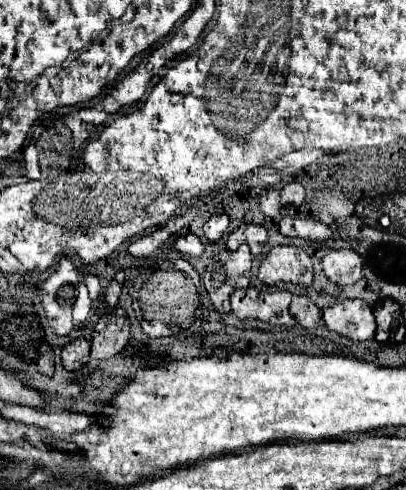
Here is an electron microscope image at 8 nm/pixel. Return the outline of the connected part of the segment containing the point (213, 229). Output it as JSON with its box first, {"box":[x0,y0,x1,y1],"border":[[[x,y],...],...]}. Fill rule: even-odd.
{"box":[203,213,229,243],"border":[[[223,213],[223,215],[213,215],[213,217],[205,223],[203,231],[205,231],[205,237],[215,243],[215,241],[219,241],[219,239],[223,237],[223,233],[225,233],[227,227],[229,227],[229,217]]]}

